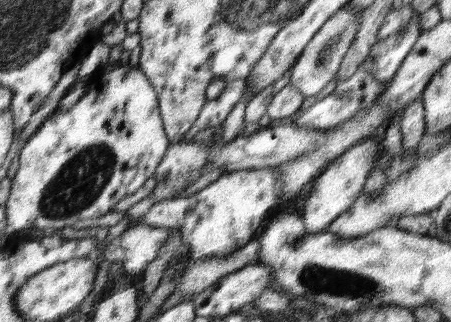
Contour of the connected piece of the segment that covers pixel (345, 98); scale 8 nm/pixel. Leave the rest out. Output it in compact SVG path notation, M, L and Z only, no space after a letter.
M360 66L348 79L338 83L334 91L326 95L324 99L316 101L300 117L290 122L294 122L298 127L313 127L314 129L331 128L354 117L354 115L361 111L369 110L377 102L378 97L381 96L386 86L386 83L382 85L377 79L373 78L373 72L366 71Z

